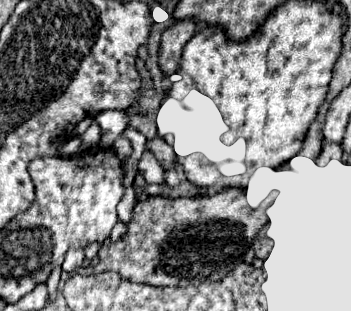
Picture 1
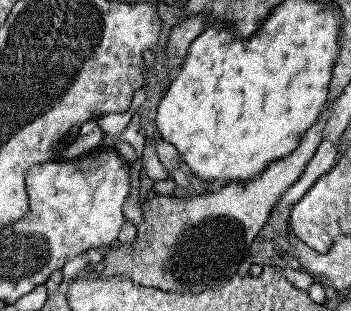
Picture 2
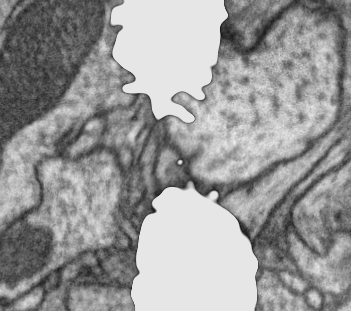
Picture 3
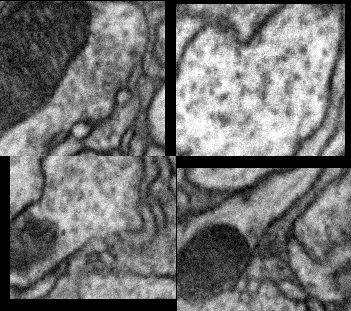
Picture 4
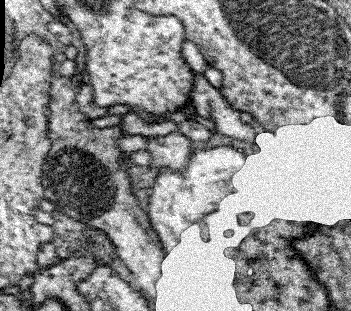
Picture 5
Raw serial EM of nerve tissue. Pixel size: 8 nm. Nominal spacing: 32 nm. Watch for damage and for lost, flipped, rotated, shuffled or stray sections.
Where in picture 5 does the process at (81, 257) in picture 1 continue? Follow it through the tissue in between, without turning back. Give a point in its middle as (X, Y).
(58, 29)

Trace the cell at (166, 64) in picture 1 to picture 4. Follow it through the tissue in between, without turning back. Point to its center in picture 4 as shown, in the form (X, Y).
(180, 32)

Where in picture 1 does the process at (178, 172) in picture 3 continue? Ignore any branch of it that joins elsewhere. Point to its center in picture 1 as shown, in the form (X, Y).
(165, 154)

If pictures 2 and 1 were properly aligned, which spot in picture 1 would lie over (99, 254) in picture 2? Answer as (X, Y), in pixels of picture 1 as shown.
(93, 252)

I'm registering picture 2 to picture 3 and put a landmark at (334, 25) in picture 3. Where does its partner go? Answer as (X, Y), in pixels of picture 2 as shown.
(336, 14)

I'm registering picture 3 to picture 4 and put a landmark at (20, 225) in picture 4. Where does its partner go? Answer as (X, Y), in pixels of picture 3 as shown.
(15, 234)

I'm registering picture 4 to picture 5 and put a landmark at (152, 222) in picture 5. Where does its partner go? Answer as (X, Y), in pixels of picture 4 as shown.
(244, 185)

